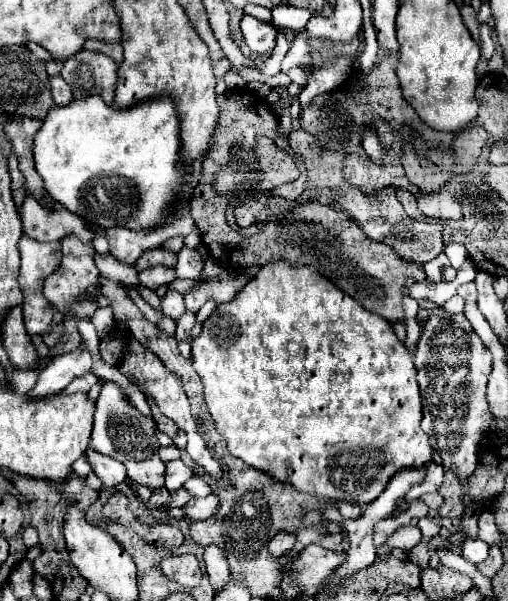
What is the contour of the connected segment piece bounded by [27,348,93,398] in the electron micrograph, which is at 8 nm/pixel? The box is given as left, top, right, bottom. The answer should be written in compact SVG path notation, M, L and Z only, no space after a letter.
M79 348L71 354L51 358L49 364L39 372L37 384L27 392L29 398L49 398L53 394L63 392L73 378L83 376L83 372L89 372L91 364L93 360L89 350Z

